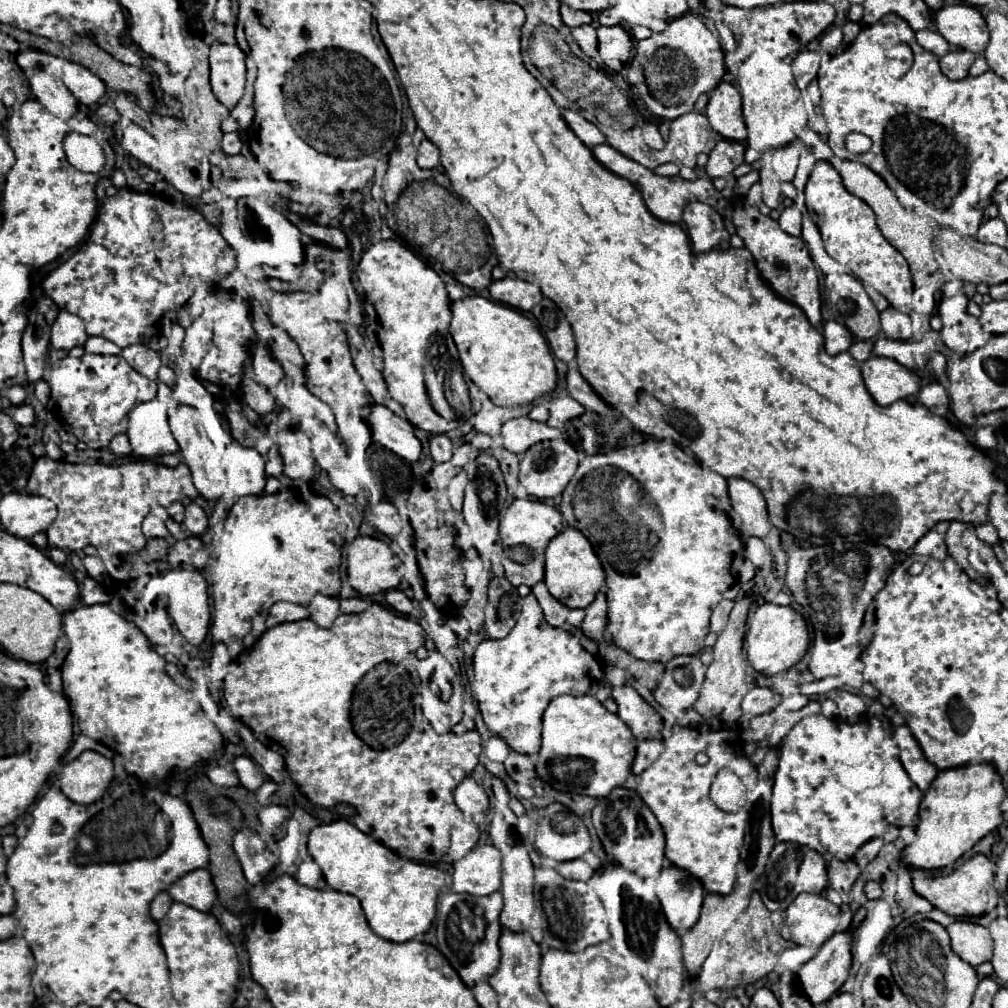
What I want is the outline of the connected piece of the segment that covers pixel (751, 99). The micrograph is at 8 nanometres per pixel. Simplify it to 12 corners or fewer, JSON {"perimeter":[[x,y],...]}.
{"perimeter":[[790,65],[738,69],[746,163],[798,139],[806,111]]}

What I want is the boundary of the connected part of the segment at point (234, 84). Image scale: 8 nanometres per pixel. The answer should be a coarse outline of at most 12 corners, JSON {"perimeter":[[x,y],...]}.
{"perimeter":[[238,45],[210,49],[214,97],[232,109],[244,95],[246,57]]}

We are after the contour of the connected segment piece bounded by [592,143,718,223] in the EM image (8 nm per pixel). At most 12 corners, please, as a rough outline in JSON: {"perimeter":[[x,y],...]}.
{"perimeter":[[602,143],[596,159],[634,183],[646,209],[676,223],[690,199],[714,205],[710,179],[658,177]]}

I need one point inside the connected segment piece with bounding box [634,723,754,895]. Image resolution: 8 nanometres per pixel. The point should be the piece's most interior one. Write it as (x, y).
(706, 842)

